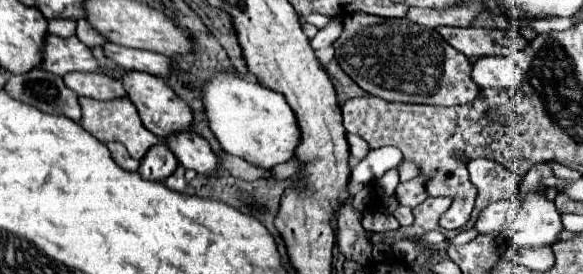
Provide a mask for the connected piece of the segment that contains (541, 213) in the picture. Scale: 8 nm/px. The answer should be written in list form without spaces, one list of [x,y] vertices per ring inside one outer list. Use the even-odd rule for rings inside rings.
[[[542,190],[530,192],[524,196],[516,220],[502,226],[502,234],[498,236],[498,248],[500,252],[504,252],[508,248],[508,242],[512,246],[524,248],[550,248],[554,242],[558,242],[560,230],[562,222],[554,202],[548,200]]]

